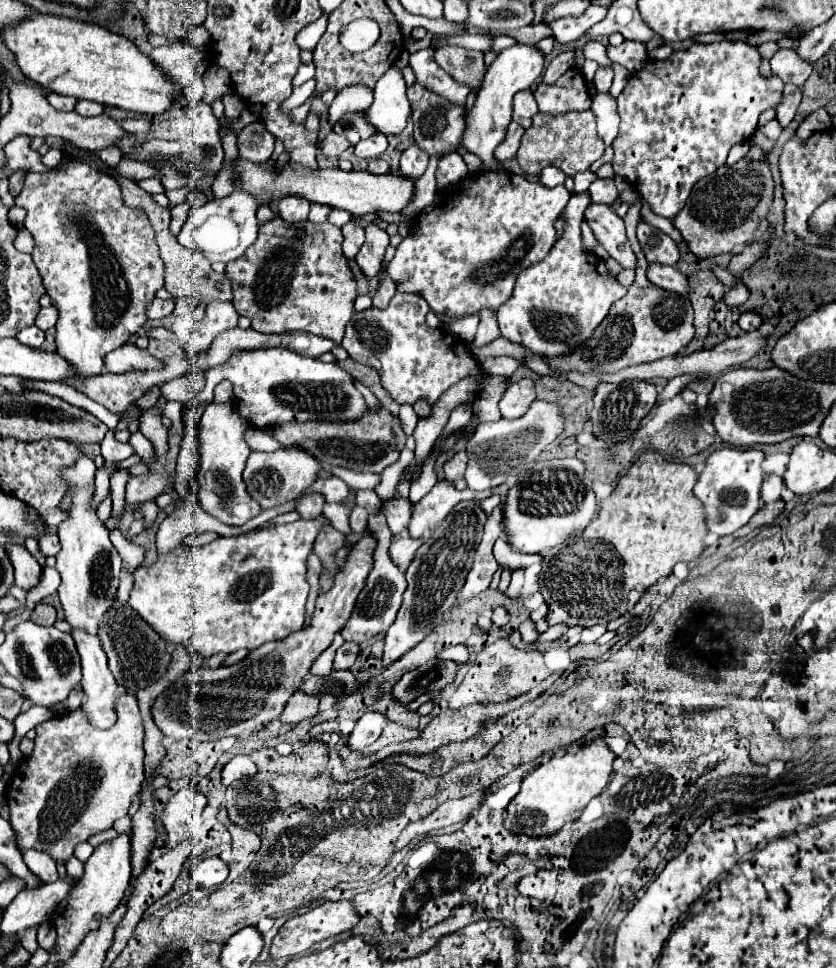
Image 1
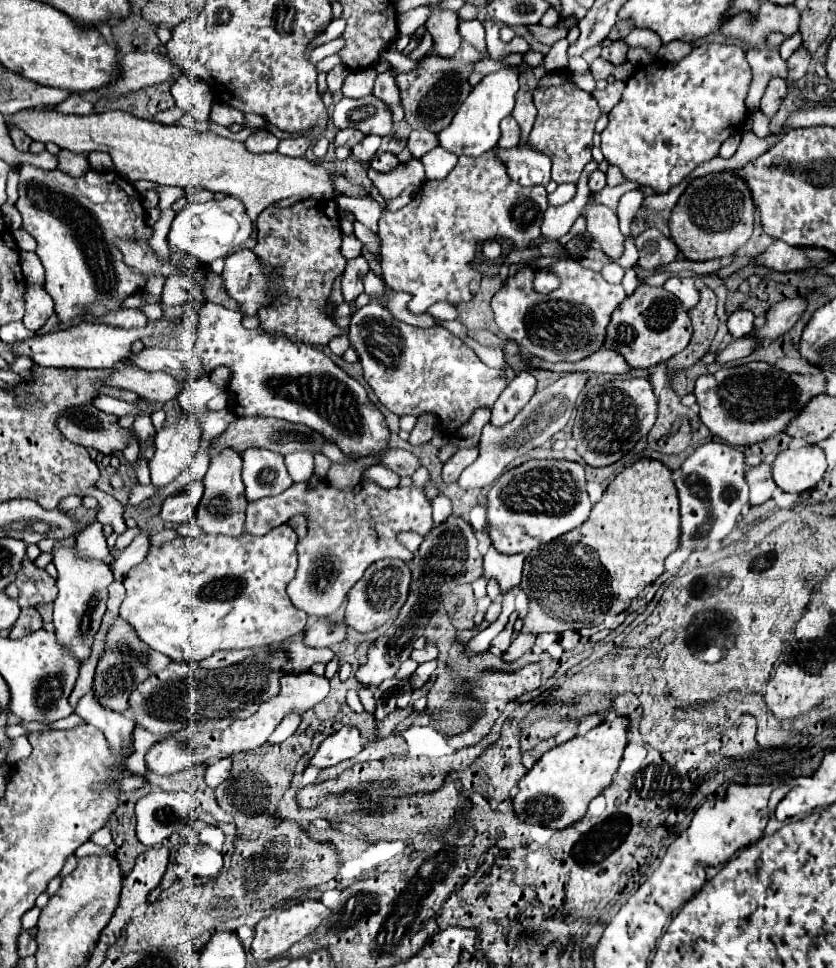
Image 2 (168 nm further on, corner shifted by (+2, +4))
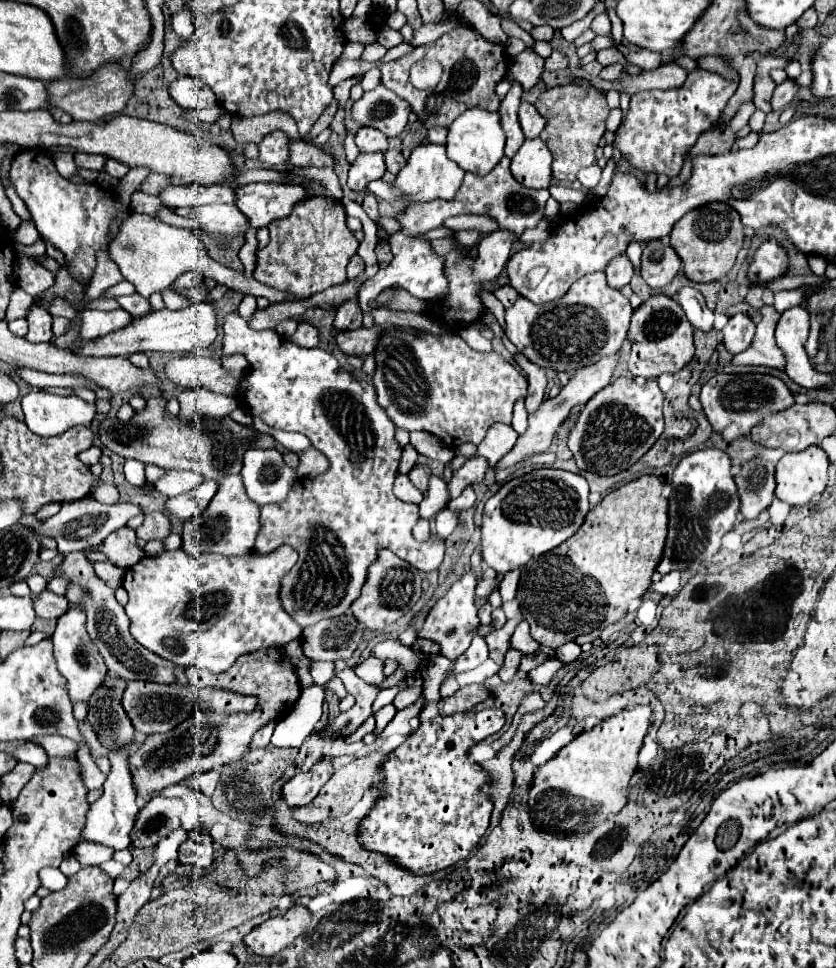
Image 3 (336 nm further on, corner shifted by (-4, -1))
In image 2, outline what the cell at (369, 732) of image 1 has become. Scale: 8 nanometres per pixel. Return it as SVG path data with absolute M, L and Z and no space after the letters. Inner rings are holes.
M342 726L338 732L334 732L330 738L326 738L316 754L310 758L310 766L316 768L328 768L342 760L348 760L356 756L362 750L362 736L352 726Z

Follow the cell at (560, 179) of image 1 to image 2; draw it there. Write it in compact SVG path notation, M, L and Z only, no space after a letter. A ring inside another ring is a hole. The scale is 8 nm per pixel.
M528 142L510 148L510 150L498 150L500 160L508 168L508 176L522 184L522 186L546 186L550 182L550 158L538 150L528 150Z

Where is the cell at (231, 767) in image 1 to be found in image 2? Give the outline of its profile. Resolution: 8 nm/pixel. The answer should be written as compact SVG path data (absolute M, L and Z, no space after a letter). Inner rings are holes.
M230 758L218 760L218 762L210 764L210 766L206 768L204 782L206 782L210 788L216 788L218 784L222 784L222 782L230 776L230 768L232 768L232 760L230 760Z

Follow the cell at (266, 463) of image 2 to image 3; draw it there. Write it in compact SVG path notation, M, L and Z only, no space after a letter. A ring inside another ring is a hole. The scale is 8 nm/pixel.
M248 449L240 473L246 493L256 505L284 501L298 481L296 469L288 467L276 449Z

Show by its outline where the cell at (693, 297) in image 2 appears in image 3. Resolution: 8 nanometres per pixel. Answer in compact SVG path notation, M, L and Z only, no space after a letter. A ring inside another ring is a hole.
M682 287L676 293L674 299L684 309L684 313L686 313L688 321L692 323L692 327L702 329L702 331L710 331L714 327L714 313L706 307L706 299L698 289Z

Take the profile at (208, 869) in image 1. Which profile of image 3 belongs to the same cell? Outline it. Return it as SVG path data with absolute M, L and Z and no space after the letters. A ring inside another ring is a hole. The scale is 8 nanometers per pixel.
M194 831L190 835L190 841L180 847L178 861L182 865L192 865L200 871L208 869L214 863L214 847L210 835L206 831Z

